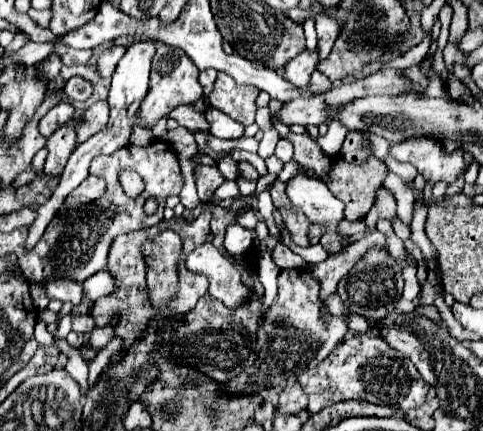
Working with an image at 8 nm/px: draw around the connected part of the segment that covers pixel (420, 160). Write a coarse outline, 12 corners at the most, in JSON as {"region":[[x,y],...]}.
{"region":[[409,139],[391,147],[427,181],[453,183],[465,169],[461,149]]}

